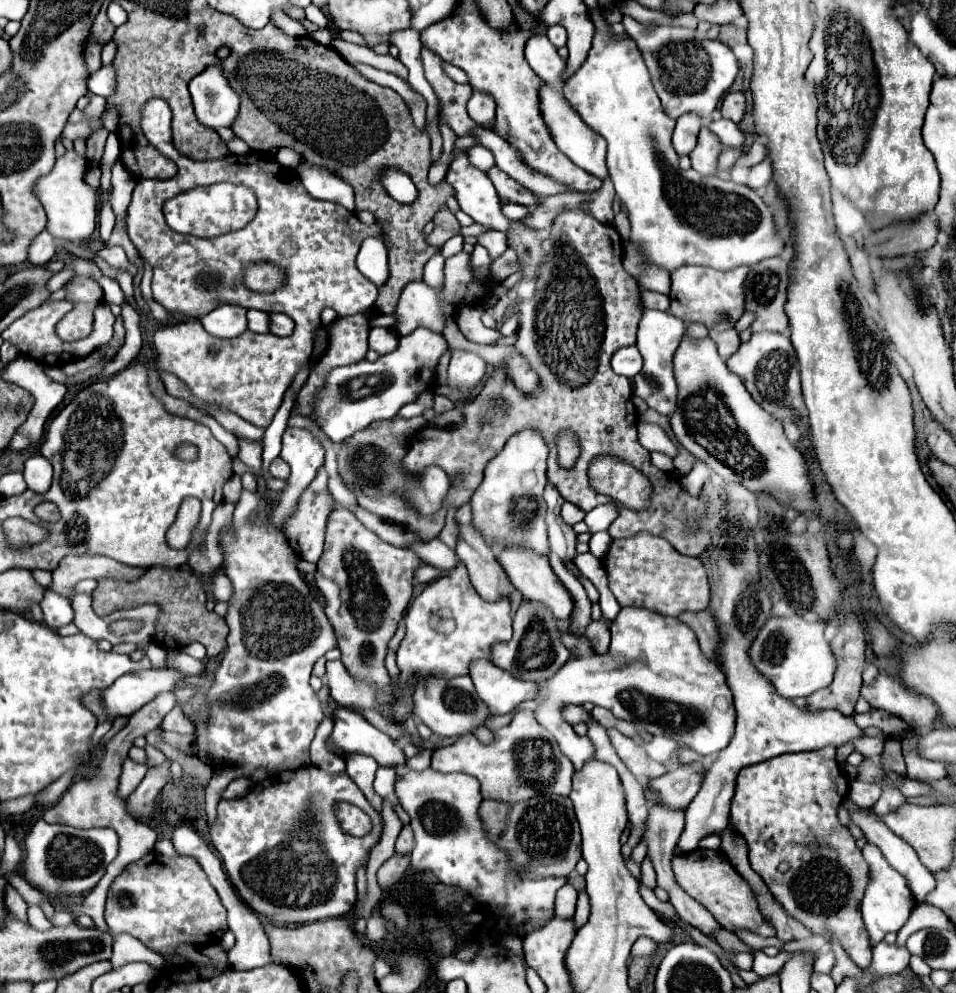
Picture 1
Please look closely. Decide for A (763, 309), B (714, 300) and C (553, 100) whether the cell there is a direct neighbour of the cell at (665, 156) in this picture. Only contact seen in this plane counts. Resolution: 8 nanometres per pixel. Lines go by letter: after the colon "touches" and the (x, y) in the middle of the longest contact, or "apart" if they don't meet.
A: touches (766, 259)
B: touches (709, 267)
C: touches (591, 129)

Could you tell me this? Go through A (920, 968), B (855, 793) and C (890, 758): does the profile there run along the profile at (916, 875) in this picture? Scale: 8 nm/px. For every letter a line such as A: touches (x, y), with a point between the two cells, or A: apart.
A: apart
B: touches (865, 808)
C: apart

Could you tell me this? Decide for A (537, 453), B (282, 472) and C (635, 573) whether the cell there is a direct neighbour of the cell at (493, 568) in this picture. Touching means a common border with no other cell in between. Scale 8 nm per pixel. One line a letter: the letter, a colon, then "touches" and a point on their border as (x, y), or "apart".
A: touches (482, 534)
B: apart
C: apart

